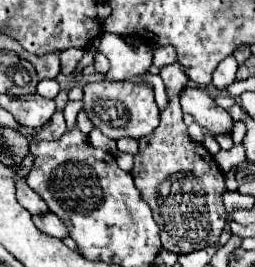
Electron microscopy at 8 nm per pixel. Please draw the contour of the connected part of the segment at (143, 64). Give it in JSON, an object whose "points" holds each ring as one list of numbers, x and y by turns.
{"points":[[103,34,97,50,111,62,107,76,117,82,141,76,153,64,153,50,149,46,131,46,117,34]]}

